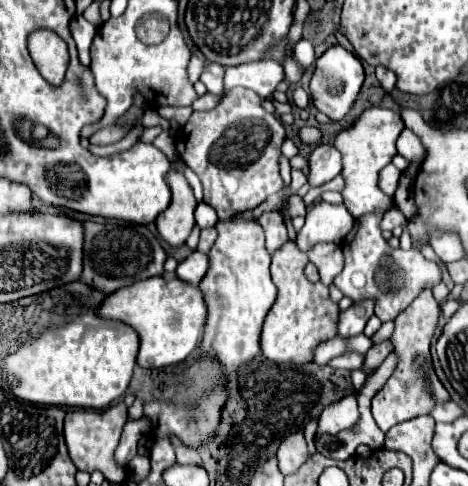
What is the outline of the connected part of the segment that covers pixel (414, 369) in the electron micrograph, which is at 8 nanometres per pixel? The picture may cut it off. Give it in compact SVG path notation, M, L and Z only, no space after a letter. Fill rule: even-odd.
M430 289L420 291L420 295L412 301L412 305L396 317L396 329L392 335L394 351L400 355L398 367L394 375L386 381L386 385L372 397L372 415L376 425L386 433L390 427L414 419L418 415L426 415L438 401L448 401L450 395L438 381L432 359L430 359L430 339L434 335L434 327L438 323L438 303Z

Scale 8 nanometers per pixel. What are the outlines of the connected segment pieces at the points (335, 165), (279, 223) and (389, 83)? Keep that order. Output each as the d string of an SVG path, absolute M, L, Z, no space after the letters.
M318 145L310 155L310 185L318 187L342 171L342 155L334 145Z
M280 211L262 213L260 219L258 219L258 223L260 223L260 227L264 229L264 235L266 235L266 249L268 249L268 253L278 251L286 241L290 241Z
M378 65L378 67L376 67L376 77L378 77L380 85L382 85L386 91L392 91L392 89L396 87L396 73L394 73L394 71Z

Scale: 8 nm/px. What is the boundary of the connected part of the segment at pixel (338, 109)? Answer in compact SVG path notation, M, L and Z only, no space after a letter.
M330 47L316 63L316 71L310 81L310 97L320 113L328 115L332 121L342 121L356 103L362 83L364 83L364 69L360 59L354 53L346 51L344 47Z

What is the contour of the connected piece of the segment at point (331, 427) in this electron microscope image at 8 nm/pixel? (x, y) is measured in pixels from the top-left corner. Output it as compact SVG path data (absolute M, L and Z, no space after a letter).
M356 393L346 395L344 399L328 405L318 423L318 435L320 433L330 433L338 435L344 429L352 429L360 421L360 411L358 411L358 399Z

